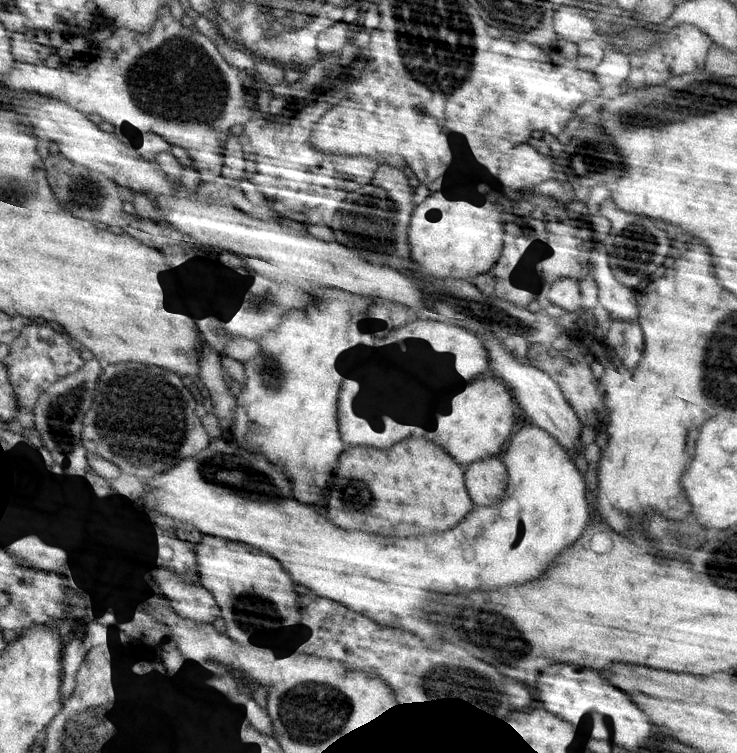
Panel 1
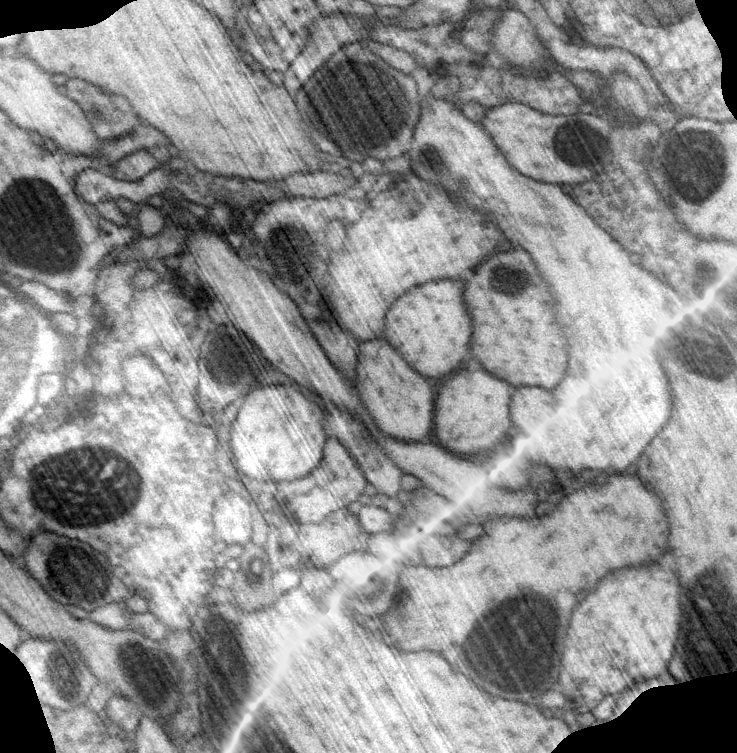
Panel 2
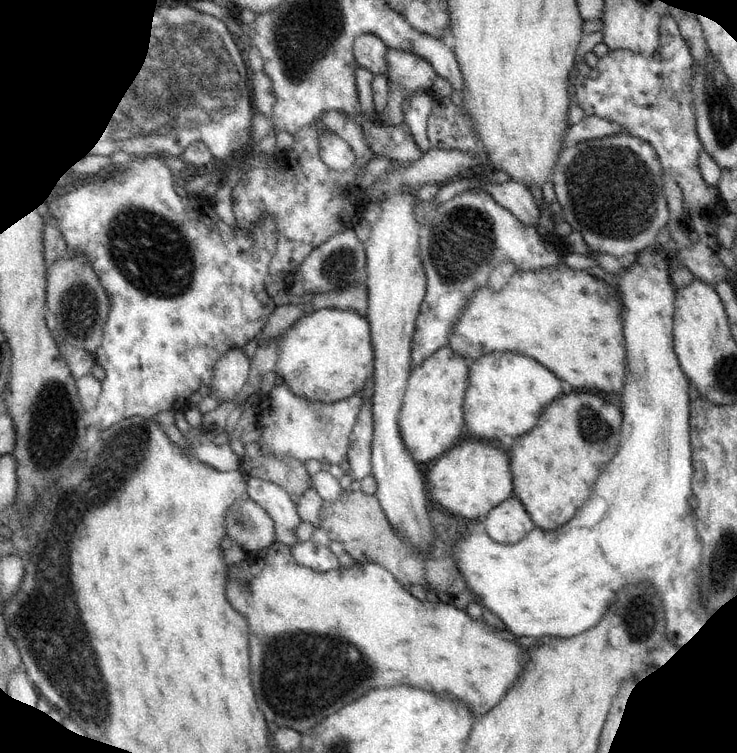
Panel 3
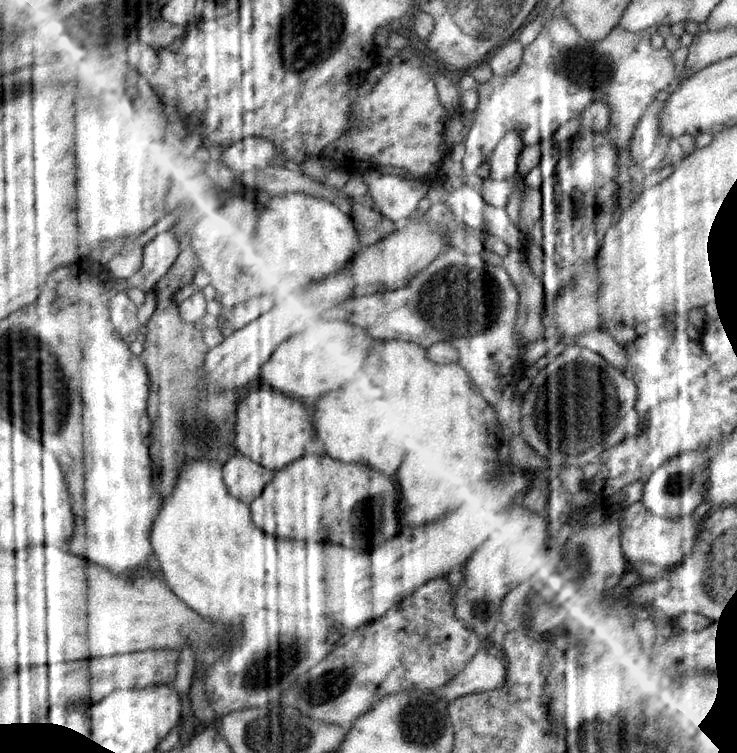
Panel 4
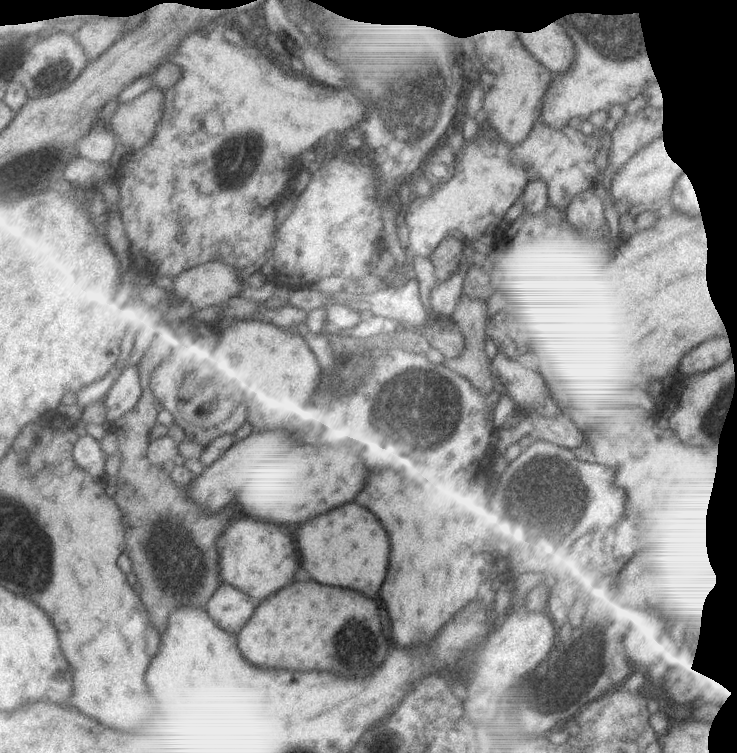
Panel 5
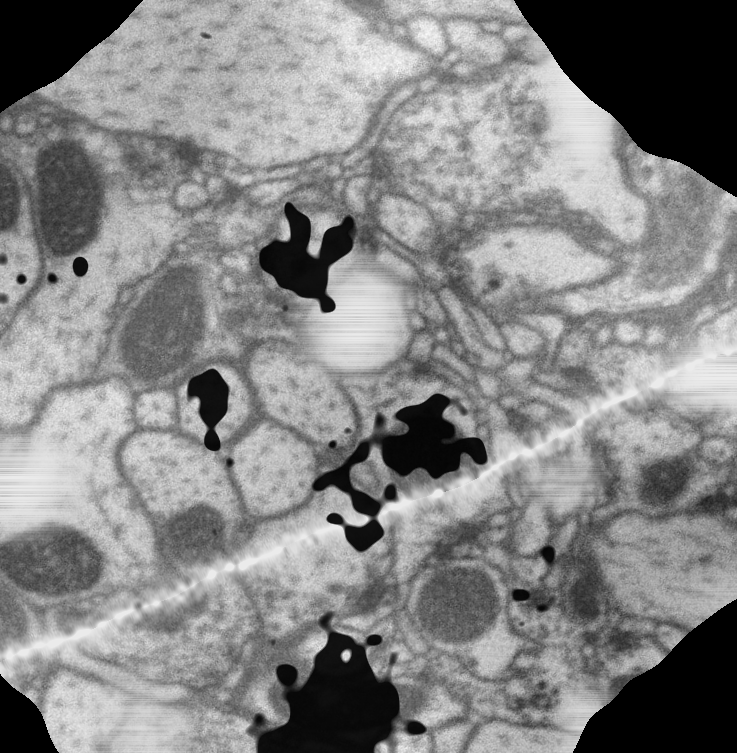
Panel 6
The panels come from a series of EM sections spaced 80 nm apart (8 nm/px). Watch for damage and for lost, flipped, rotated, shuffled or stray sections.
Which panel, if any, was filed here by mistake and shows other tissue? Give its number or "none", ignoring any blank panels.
none

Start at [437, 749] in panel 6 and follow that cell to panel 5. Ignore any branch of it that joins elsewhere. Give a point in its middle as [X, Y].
[643, 581]

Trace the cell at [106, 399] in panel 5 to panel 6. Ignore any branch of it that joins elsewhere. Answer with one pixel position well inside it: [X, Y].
[266, 193]

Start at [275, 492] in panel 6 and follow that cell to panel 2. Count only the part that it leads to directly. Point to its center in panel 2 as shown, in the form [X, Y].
[430, 326]

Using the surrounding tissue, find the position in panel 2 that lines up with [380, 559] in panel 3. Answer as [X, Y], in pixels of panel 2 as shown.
[483, 506]

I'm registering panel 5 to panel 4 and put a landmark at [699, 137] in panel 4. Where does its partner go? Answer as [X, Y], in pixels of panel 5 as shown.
[635, 217]

